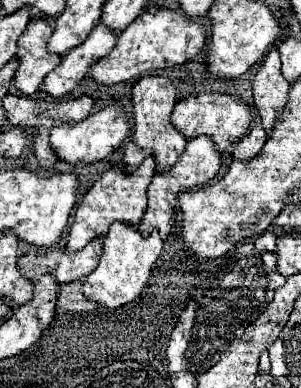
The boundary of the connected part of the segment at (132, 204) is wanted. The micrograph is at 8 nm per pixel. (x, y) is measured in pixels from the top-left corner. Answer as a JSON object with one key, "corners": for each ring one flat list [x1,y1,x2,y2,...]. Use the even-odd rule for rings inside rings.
{"corners":[[155,156,145,158,133,172,125,172,123,166,113,166,101,174,101,178,89,188,89,192,83,196,79,206,75,208,73,224,69,228,69,238,67,238,67,252,77,252,81,250,89,240,97,236,105,236,109,226,119,220,127,224,139,224,143,218,145,206,147,206,147,186,155,174]]}

